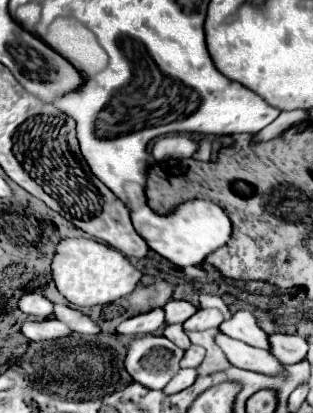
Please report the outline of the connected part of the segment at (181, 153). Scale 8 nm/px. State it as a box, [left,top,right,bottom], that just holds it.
[152,134,200,160]

